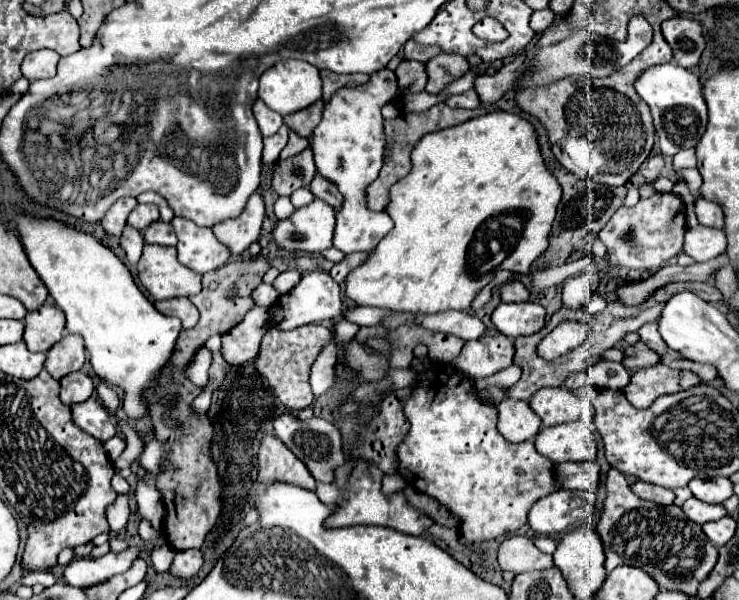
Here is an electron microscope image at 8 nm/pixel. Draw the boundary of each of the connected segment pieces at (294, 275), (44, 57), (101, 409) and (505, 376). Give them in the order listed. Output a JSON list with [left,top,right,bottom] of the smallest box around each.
[[274,269,300,295],[22,49,60,81],[70,397,116,443],[474,365,520,391]]

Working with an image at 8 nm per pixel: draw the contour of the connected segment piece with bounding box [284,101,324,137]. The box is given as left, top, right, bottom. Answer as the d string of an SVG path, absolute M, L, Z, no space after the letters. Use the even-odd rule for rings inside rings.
M316 101L316 103L312 103L308 109L302 109L302 111L298 111L298 113L286 115L286 117L284 117L284 123L286 123L290 129L294 129L298 135L308 137L308 135L312 135L312 131L316 129L316 125L320 123L322 109L324 109L324 103L322 103L322 101Z

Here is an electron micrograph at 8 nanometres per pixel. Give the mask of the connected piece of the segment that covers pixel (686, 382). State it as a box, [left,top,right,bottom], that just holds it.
[624,363,700,409]

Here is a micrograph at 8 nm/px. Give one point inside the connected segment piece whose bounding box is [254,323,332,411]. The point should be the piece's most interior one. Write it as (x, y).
(284, 359)

